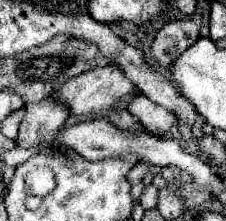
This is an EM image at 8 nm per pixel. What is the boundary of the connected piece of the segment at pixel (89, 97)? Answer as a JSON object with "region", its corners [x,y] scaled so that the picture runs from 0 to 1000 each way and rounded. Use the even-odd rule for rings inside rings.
{"region":[[[513,290],[389,317],[336,353],[310,353],[248,407],[239,443],[283,462],[319,516],[407,525],[487,498],[540,434],[575,425],[602,389]]]}

